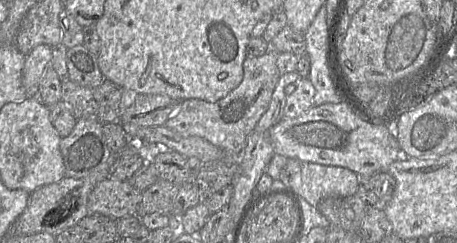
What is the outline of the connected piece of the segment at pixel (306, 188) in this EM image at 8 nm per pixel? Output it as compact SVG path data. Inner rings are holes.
M302 163L299 197L317 206L328 197L349 197L357 192L359 176L350 169L316 163Z

